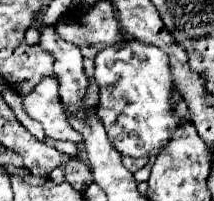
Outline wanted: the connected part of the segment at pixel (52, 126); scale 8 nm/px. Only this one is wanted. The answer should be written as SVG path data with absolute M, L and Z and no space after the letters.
M55 78L41 80L39 86L35 86L35 92L31 96L23 98L25 112L43 124L45 136L53 140L69 140L69 142L83 142L83 136L71 128L67 120L67 108L61 104L59 98L59 82Z

